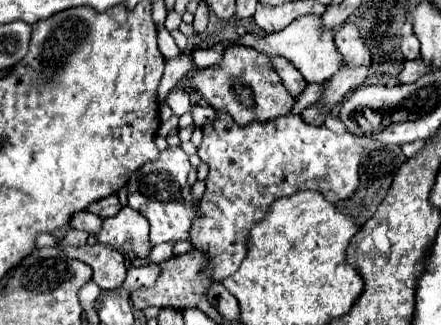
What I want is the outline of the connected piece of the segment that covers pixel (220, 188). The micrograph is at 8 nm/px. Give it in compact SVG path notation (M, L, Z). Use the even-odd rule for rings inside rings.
M217 112L217 118L203 128L203 142L197 150L201 162L209 166L209 174L205 178L205 194L197 206L197 218L193 220L189 238L195 248L209 254L209 270L213 272L213 280L225 280L235 274L245 258L249 230L261 222L269 210L269 206L283 196L291 196L297 190L317 190L329 202L339 202L349 198L359 186L359 164L365 148L361 140L351 132L331 132L325 126L311 126L301 120L297 114L279 116L265 124L247 124L237 126L237 122L227 112Z

